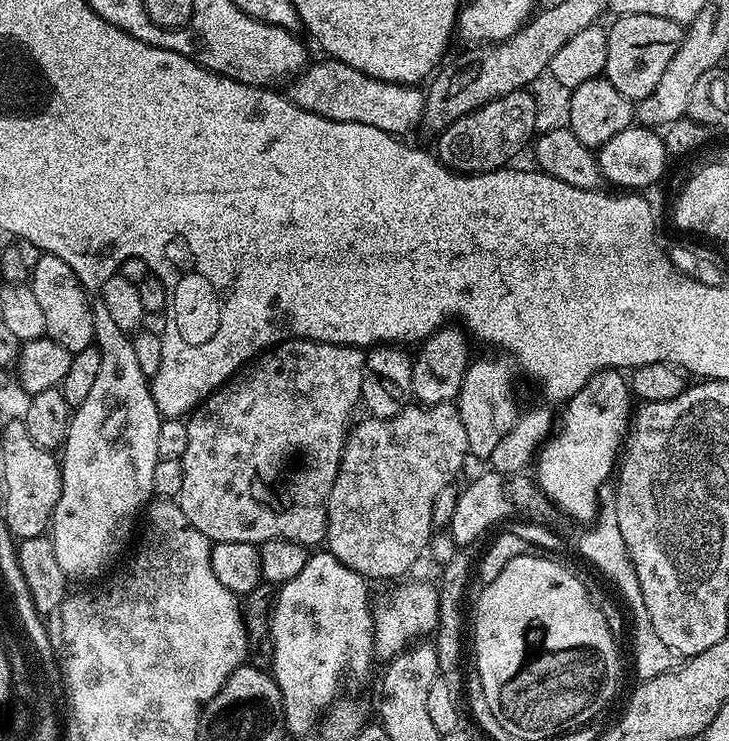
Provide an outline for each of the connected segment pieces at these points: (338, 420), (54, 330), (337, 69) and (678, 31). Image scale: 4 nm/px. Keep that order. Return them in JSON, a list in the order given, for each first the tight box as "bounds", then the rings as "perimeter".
[{"bounds":[178,338,366,546],"perimeter":[[[293,338],[260,353],[255,360],[244,365],[240,371],[235,372],[221,388],[217,388],[212,395],[201,402],[187,417],[188,439],[186,441],[186,454],[180,460],[182,466],[182,490],[178,503],[182,514],[210,542],[246,542],[259,545],[270,538],[286,538],[305,546],[312,544],[323,545],[328,535],[328,499],[330,490],[334,486],[334,478],[340,469],[340,453],[344,450],[346,439],[346,425],[349,423],[348,415],[355,404],[362,400],[362,382],[366,356],[359,348],[350,348],[346,344],[323,344],[320,340],[302,340]]]},{"bounds":[30,255,96,353],"perimeter":[[[40,255],[38,264],[30,269],[30,287],[34,298],[38,298],[38,306],[42,306],[42,318],[46,318],[47,339],[58,342],[70,353],[93,347],[96,335],[89,293],[62,258]]]},{"bounds":[287,59,425,134],"perimeter":[[[323,59],[317,64],[309,63],[291,81],[292,89],[287,89],[288,99],[302,110],[334,122],[358,122],[393,134],[404,134],[400,132],[408,132],[423,121],[425,93],[419,87],[383,84],[381,80],[354,70],[354,66],[346,66],[341,60]]]},{"bounds":[603,14,685,102],"perimeter":[[[654,14],[616,16],[612,28],[607,29],[608,46],[603,75],[622,94],[633,102],[646,98],[658,86],[670,58],[678,54],[685,29],[670,18],[654,18]]]}]

